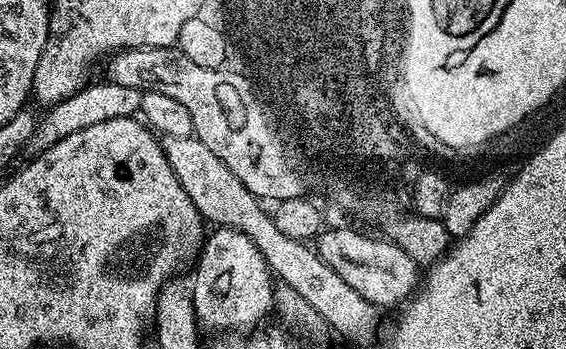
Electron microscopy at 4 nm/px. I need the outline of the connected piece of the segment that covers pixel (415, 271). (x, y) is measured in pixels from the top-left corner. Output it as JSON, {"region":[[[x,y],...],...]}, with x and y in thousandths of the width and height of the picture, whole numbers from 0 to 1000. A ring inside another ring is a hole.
{"region":[[[585,653],[580,665],[571,659],[562,668],[553,711],[583,768],[595,774],[610,819],[624,819],[638,854],[671,888],[682,888],[696,871],[710,874],[742,822],[744,768],[730,751],[730,739],[723,739],[723,728],[693,699],[689,685],[675,685],[625,665],[620,653]]]}

